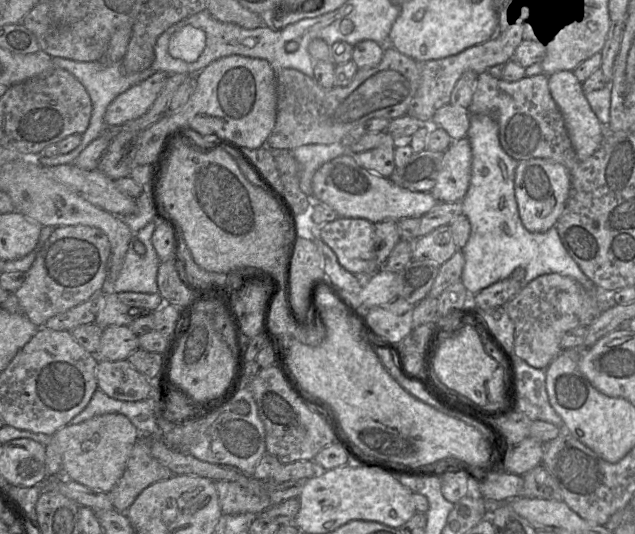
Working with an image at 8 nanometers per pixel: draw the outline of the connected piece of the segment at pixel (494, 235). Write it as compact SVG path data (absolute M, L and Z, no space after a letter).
M470 113L469 121L470 126L466 137L472 148L471 179L468 191L461 202L462 214L468 218L471 232L466 245L461 249L465 257L461 277L463 285L471 294L477 294L484 288L508 278L516 268L522 268L525 271L525 278L520 282L521 289L539 276L556 273L575 279L584 288L594 292L596 296L597 286L570 257L561 242L556 227L553 226L544 233L531 233L523 226L514 192L514 176L518 162L502 149L497 122L488 115Z

